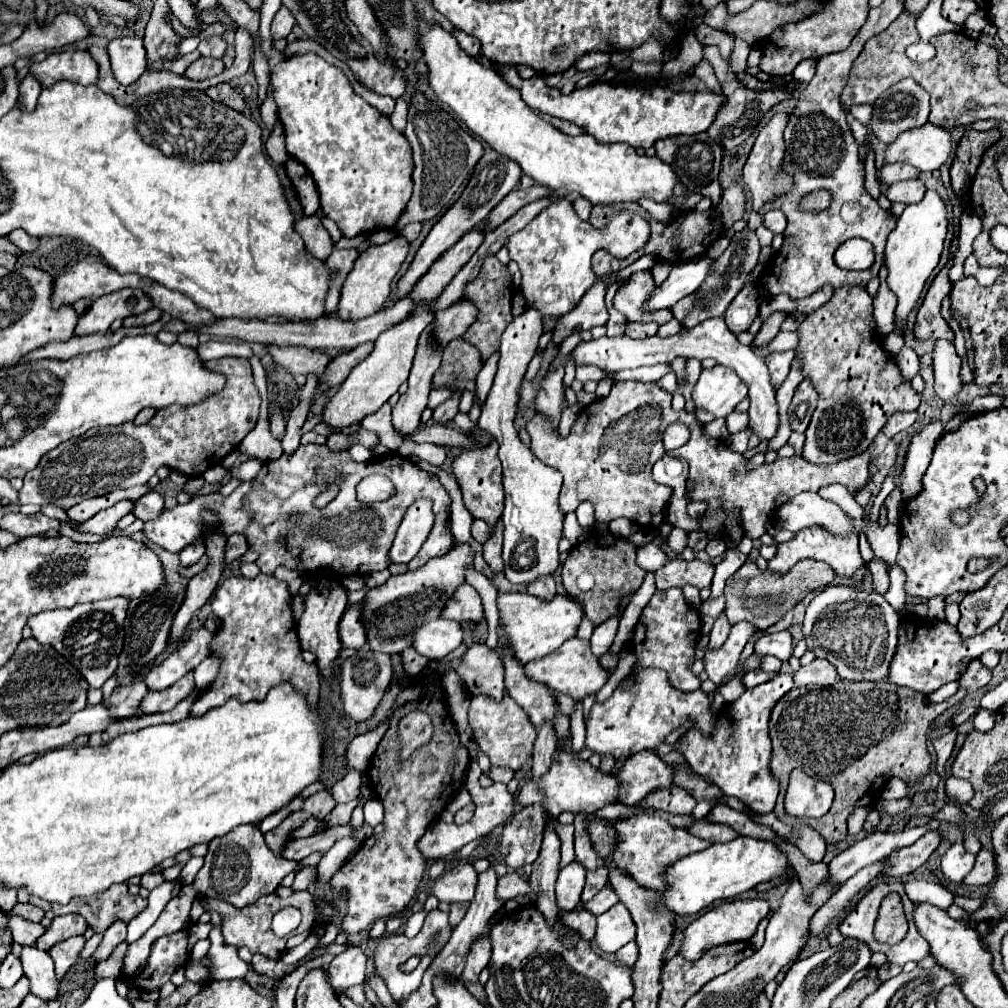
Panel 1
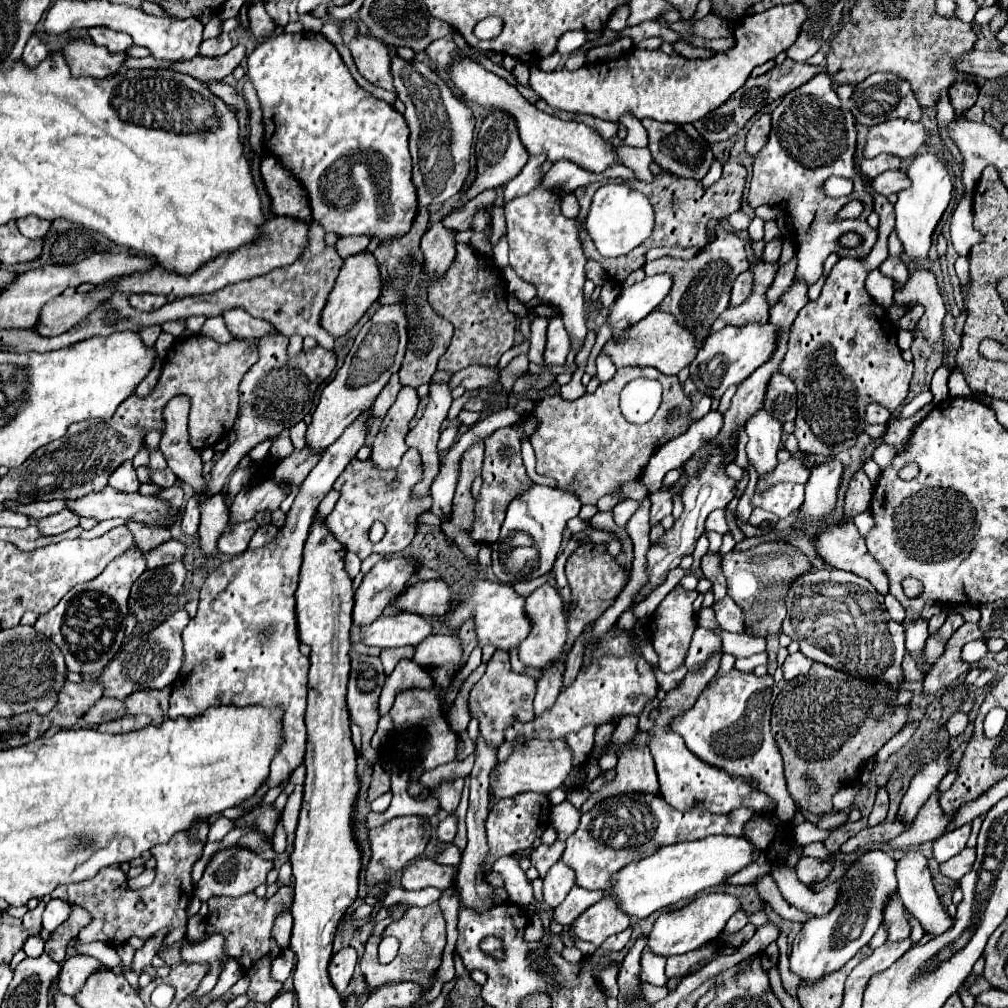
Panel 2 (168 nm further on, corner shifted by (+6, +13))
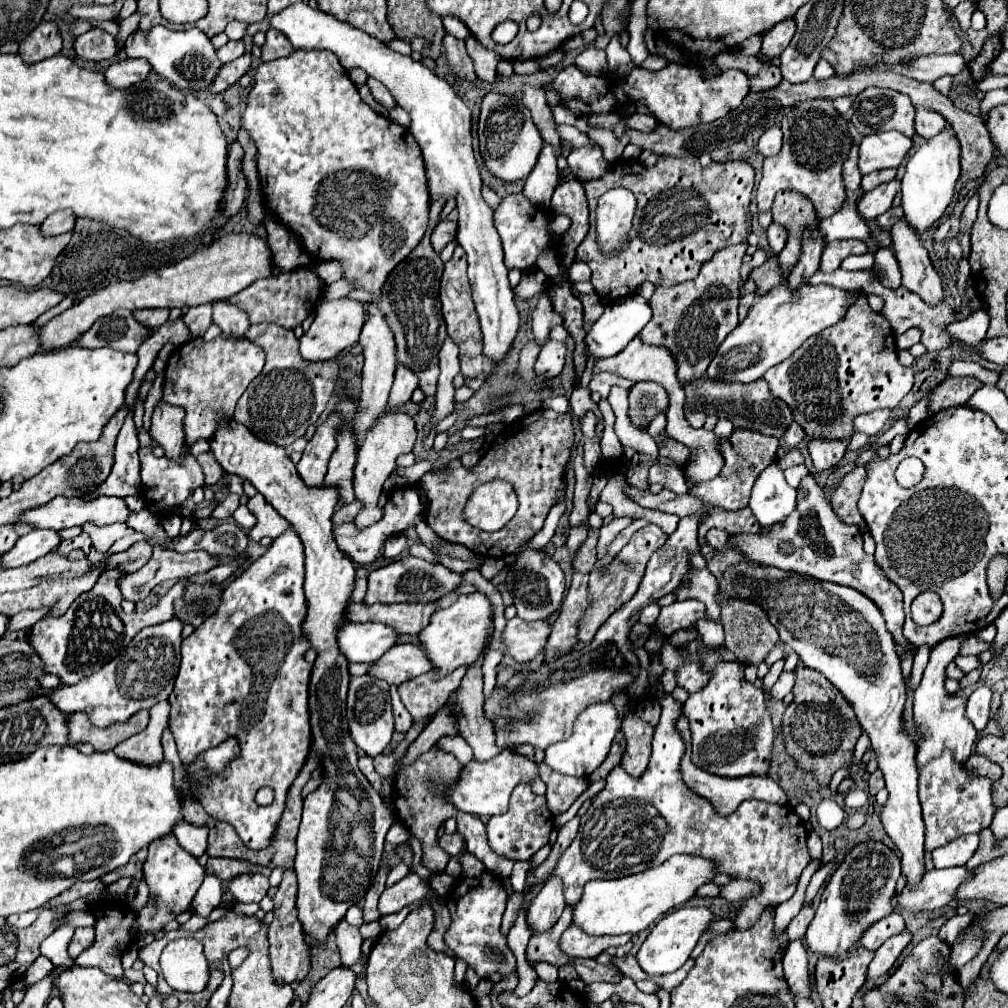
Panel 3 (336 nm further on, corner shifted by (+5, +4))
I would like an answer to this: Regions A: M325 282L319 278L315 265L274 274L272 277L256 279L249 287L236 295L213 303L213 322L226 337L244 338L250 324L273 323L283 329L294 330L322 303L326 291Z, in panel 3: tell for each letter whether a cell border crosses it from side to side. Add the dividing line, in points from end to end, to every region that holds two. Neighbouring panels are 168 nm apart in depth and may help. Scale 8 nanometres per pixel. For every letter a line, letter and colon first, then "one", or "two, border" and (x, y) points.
A: two, border (223, 300), (241, 309), (247, 315), (247, 320), (250, 323)

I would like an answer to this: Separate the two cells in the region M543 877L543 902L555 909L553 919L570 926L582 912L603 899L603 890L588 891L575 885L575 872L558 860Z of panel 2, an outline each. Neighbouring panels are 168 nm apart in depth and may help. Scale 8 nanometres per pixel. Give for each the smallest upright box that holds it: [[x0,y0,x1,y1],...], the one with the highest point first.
[[543,860,575,909],[553,885,603,927]]

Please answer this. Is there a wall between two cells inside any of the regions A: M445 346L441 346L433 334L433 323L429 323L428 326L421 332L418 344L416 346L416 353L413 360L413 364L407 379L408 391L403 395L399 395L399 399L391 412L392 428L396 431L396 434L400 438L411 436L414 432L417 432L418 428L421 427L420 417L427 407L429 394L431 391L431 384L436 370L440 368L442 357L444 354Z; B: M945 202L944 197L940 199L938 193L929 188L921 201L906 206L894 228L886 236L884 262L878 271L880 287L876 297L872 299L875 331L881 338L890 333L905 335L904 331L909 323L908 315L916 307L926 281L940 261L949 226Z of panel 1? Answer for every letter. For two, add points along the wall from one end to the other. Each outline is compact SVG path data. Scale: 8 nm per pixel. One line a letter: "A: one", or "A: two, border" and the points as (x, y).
A: one
B: two, border (883, 263), (887, 271), (885, 282), (889, 290), (897, 298), (893, 311), (891, 332)

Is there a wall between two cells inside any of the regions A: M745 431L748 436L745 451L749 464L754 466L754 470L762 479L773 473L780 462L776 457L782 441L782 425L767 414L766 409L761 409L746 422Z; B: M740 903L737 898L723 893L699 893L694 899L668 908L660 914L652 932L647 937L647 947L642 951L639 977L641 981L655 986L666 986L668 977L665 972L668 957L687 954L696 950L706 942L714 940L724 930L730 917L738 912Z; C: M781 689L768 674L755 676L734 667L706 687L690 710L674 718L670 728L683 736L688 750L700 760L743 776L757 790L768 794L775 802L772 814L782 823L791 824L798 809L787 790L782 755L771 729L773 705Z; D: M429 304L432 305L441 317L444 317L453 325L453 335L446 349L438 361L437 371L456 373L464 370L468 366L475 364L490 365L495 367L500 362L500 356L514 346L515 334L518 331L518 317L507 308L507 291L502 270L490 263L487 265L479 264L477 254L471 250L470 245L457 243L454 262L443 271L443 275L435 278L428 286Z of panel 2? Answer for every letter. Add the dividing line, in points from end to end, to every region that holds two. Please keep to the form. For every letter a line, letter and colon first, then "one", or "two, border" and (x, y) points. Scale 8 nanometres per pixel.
A: one
B: two, border (646, 947), (656, 954), (667, 958)
C: one
D: one

